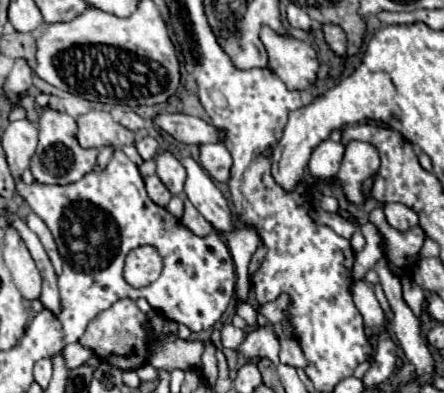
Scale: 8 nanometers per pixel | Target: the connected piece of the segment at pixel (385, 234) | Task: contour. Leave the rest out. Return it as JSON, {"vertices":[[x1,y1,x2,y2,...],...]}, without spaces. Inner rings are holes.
{"vertices":[[375,208,369,214,369,220,377,226,377,230,381,232,381,238,385,240,385,258,387,258,387,264,391,266,391,272,399,278,403,274,413,276,419,260,419,250,427,238,421,226,415,226,407,232,399,232,393,226,389,226,381,208]]}

